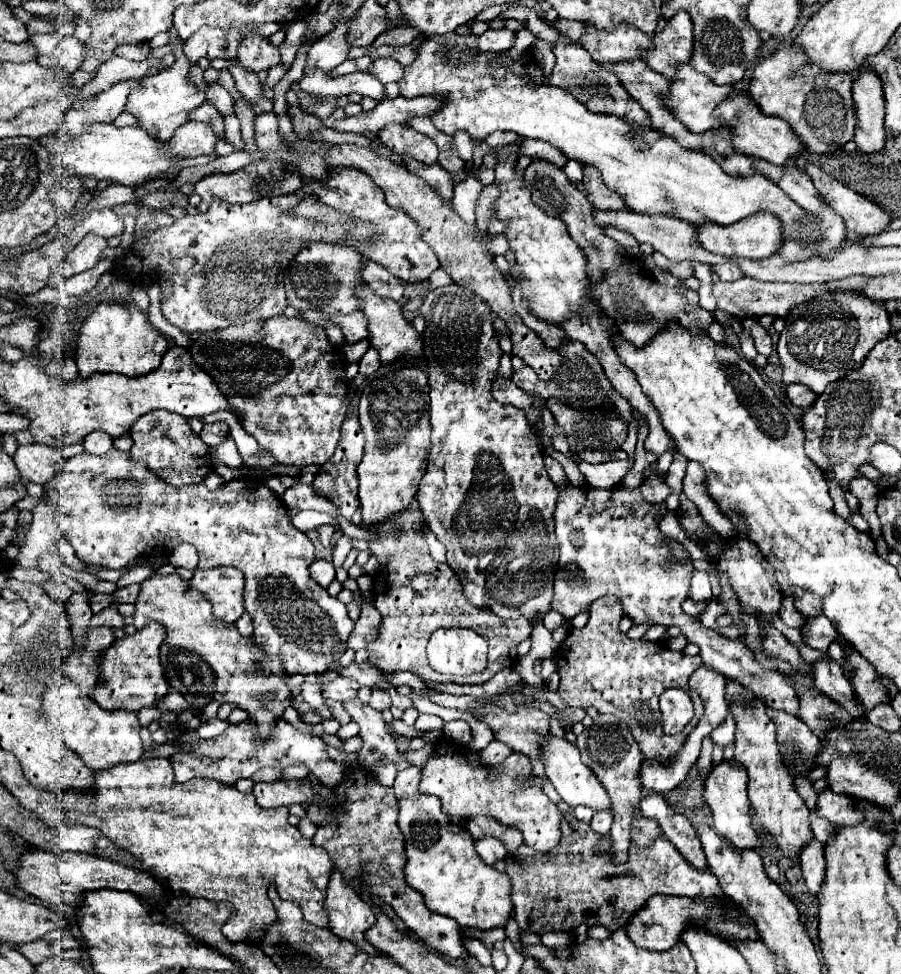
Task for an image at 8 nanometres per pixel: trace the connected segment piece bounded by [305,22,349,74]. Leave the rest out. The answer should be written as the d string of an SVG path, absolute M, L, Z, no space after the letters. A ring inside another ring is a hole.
M347 22L337 24L337 28L333 32L329 32L329 36L323 36L317 44L313 44L309 48L305 74L309 74L311 70L329 72L347 60L349 44L345 40L345 32L347 32Z

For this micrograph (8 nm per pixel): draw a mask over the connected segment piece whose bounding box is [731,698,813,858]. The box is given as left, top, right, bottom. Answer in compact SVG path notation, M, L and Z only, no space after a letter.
M755 698L751 706L731 706L731 712L737 720L735 760L747 768L749 802L753 814L761 830L775 840L775 846L787 858L799 858L801 850L813 840L813 830L809 820L809 808L805 800L797 794L787 768L781 764L779 746L775 740L775 724L767 716L765 704L759 698Z

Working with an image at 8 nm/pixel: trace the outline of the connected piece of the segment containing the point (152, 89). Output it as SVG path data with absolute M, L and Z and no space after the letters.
M171 26L169 28L169 42L167 46L170 46L172 53L175 56L175 64L171 68L165 68L161 72L157 72L155 76L145 76L141 80L143 88L139 90L133 90L129 94L129 102L127 102L127 112L135 114L139 118L139 126L143 130L147 130L151 136L159 136L163 142L169 140L173 136L173 132L187 124L189 122L189 112L199 108L203 102L207 102L207 94L205 94L205 88L197 88L195 84L189 82L187 74L189 74L189 60L187 56L183 54L183 40L179 38L177 30Z

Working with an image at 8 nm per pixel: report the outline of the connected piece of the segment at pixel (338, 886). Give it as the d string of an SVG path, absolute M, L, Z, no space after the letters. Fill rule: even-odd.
M333 872L329 880L325 906L331 918L331 930L339 938L353 942L369 954L381 954L365 940L365 932L373 928L377 920L373 908L365 900L361 900L359 894L353 892L353 888L349 888L349 884L345 884L341 872Z

